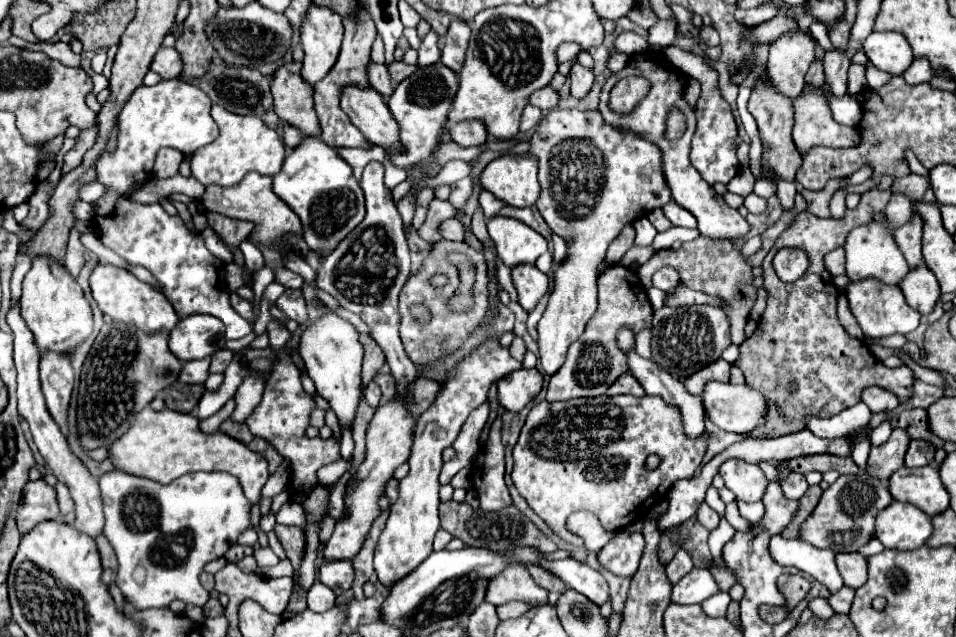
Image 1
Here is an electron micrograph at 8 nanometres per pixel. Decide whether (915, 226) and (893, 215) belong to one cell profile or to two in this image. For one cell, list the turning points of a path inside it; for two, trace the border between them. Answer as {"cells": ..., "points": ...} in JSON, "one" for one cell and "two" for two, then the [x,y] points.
{"cells":"two","points":[[909,269],[904,254],[902,254],[900,247],[896,244],[895,231],[899,227],[909,224],[915,215]]}

